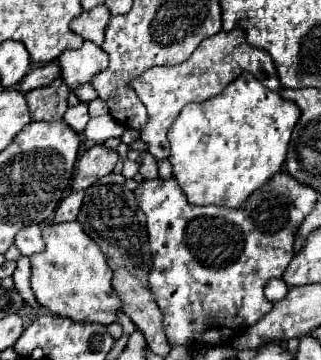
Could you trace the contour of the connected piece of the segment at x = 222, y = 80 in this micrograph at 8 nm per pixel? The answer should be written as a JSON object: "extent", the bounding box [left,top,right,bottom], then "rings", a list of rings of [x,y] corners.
{"extent":[133,29,279,161],"rings":[[[233,29],[231,33],[217,33],[217,37],[209,37],[189,61],[183,61],[181,65],[173,67],[153,67],[147,69],[137,81],[133,81],[133,89],[137,91],[143,105],[147,105],[149,121],[145,129],[141,129],[141,141],[147,145],[147,151],[157,159],[163,161],[169,157],[169,141],[167,141],[167,129],[173,125],[177,115],[187,103],[203,103],[215,95],[219,95],[237,75],[243,71],[253,73],[255,79],[259,79],[267,89],[279,91],[279,81],[275,73],[275,65],[269,57],[269,53],[261,49],[253,49],[245,41],[243,29]]]}

